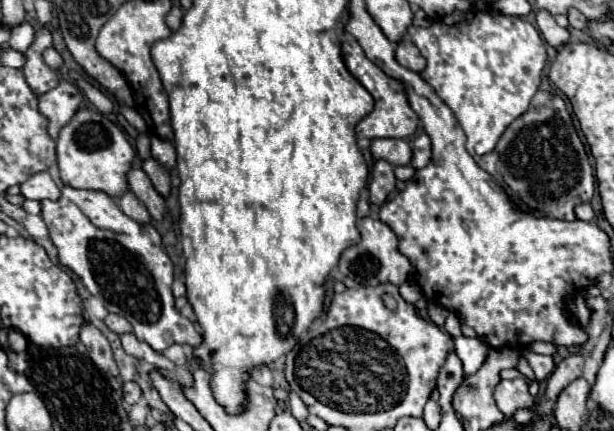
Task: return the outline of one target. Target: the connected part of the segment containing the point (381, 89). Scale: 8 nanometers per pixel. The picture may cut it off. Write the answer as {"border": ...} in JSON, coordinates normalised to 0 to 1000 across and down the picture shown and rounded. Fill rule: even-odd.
{"border":[[[562,77],[562,86],[559,86],[559,132],[562,132],[562,151],[572,165],[572,174],[578,183],[585,183],[588,197],[611,230],[611,253],[601,267],[594,267],[578,295],[581,320],[614,323],[614,318],[637,318],[637,323],[660,323],[660,318],[669,318],[679,304],[682,271],[669,253],[669,244],[663,234],[663,216],[660,216],[656,193],[640,183],[640,179],[634,179],[624,160],[617,160],[607,142],[601,142],[594,132],[588,104],[581,100],[581,90],[572,77]]]}

